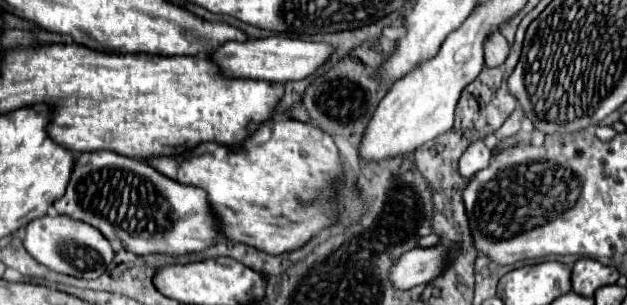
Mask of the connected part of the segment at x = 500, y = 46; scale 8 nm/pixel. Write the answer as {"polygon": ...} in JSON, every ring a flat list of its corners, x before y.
{"polygon":[[495,31,489,35,489,39,485,41,485,65,487,67,499,67,509,55,509,43,507,39]]}

